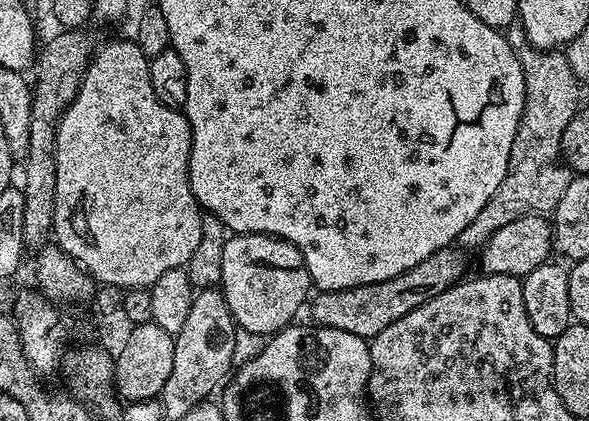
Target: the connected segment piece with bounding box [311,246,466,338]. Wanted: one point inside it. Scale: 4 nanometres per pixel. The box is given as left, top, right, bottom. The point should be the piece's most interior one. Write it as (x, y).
(366, 310)

